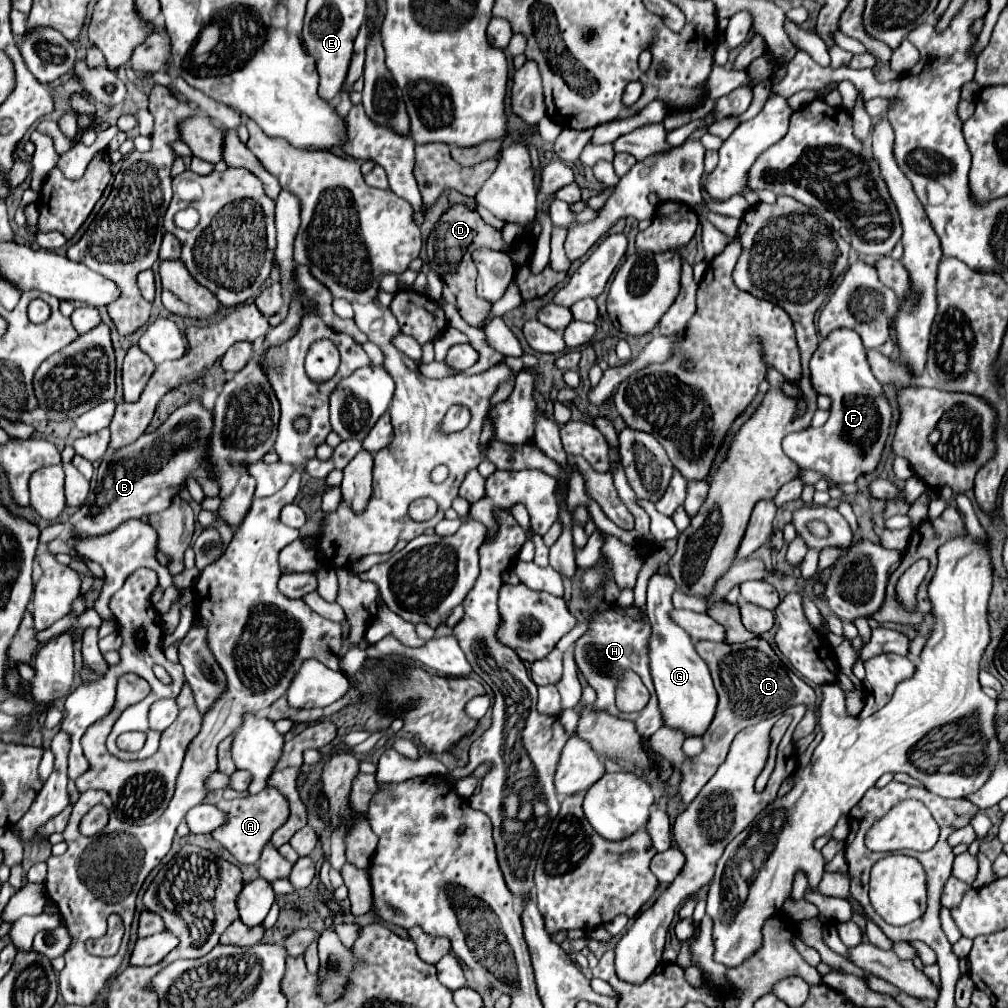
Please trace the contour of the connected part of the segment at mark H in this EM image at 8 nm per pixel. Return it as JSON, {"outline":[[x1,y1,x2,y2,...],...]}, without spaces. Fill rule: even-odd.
{"outline":[[608,610,608,612,592,612,590,614,588,630,574,644,574,660,576,660,576,666,582,672,582,676,586,678,586,682,596,690,596,702,592,704,592,710,596,710,596,712,600,710,600,712,608,712,608,714,618,716,618,718,632,720,634,726,636,726,636,732,642,738,648,738,658,728,662,728,662,718,660,718,658,700,649,667,650,658,648,658,648,652,650,652,650,634,652,634,652,626,648,622,634,622,630,618,620,616,614,610],[628,670,632,670,632,672,640,676,643,683,648,686,651,695,648,704,646,704,646,708,640,710,640,712,636,712,636,714,624,714,614,704,616,686,622,680,624,672,628,672]]}

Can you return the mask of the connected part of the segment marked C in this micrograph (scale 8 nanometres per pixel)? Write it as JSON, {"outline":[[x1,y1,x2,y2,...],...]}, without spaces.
{"outline":[[760,639,757,646,752,646,752,650,745,650,747,648,746,644,729,645,725,642,700,641,696,644,696,652,710,668,714,688,718,692,718,708,710,730,702,736,704,752,694,756,692,764,682,764,680,768,684,776,680,786,680,796,684,804,690,804,702,790,702,786,714,776,718,766,726,760,734,736,742,728,768,718,770,714,774,714,774,710,778,712,796,704,806,706,806,714,802,718,802,738,808,736,816,726,816,694,812,686,808,686,800,676,796,676,788,666,784,666,784,662,776,656,776,652,766,640]]}

